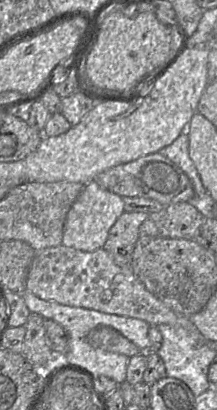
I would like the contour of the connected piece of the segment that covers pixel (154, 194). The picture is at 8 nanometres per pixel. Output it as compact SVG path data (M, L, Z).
M160 153L149 154L132 162L107 169L98 174L93 182L121 197L149 198L164 207L189 202L194 196L194 189L188 176L175 163Z

